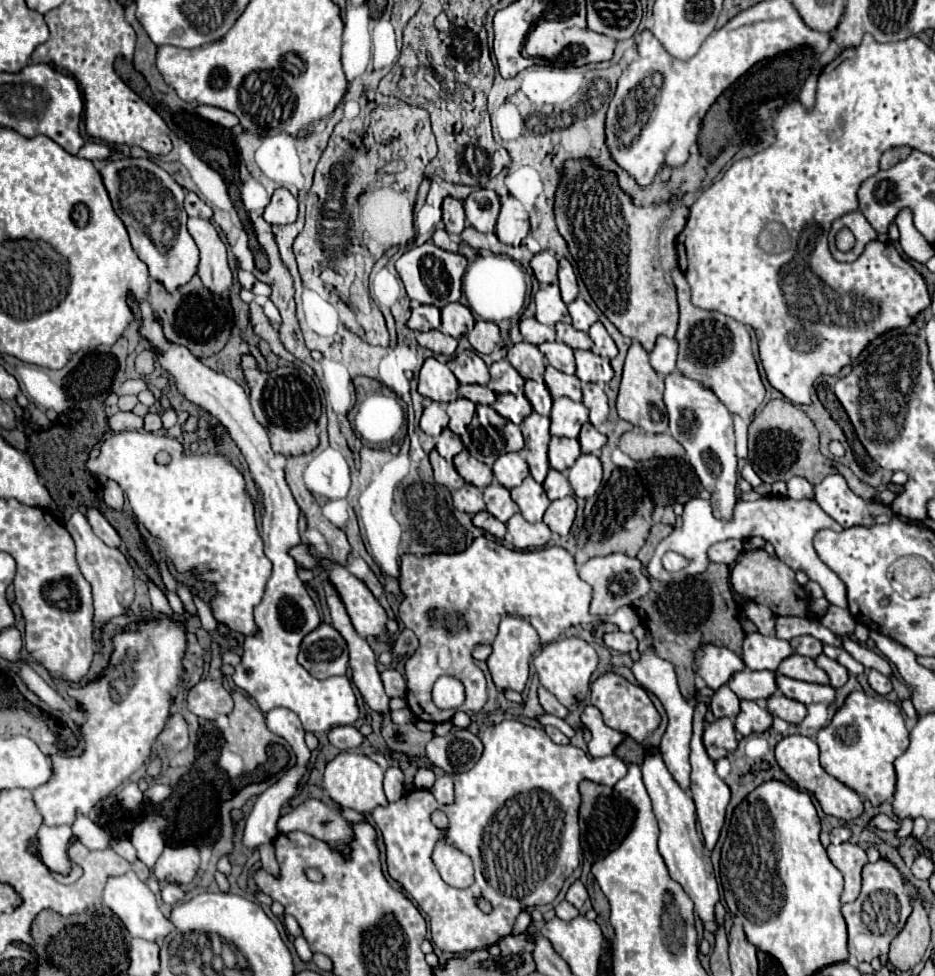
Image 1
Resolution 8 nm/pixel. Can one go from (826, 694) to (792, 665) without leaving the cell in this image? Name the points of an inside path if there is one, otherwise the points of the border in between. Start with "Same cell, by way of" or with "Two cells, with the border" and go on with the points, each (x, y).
Two cells, with the border (776, 673), (786, 675), (787, 677), (792, 677), (793, 679), (798, 679), (799, 681), (808, 681), (809, 683), (820, 683), (821, 685), (830, 684)

